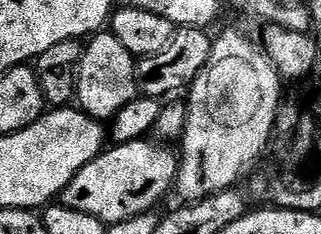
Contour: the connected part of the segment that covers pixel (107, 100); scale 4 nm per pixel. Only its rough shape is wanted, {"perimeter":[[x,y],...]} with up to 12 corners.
{"perimeter":[[111,30],[84,44],[75,103],[111,121],[138,96],[137,57]]}

